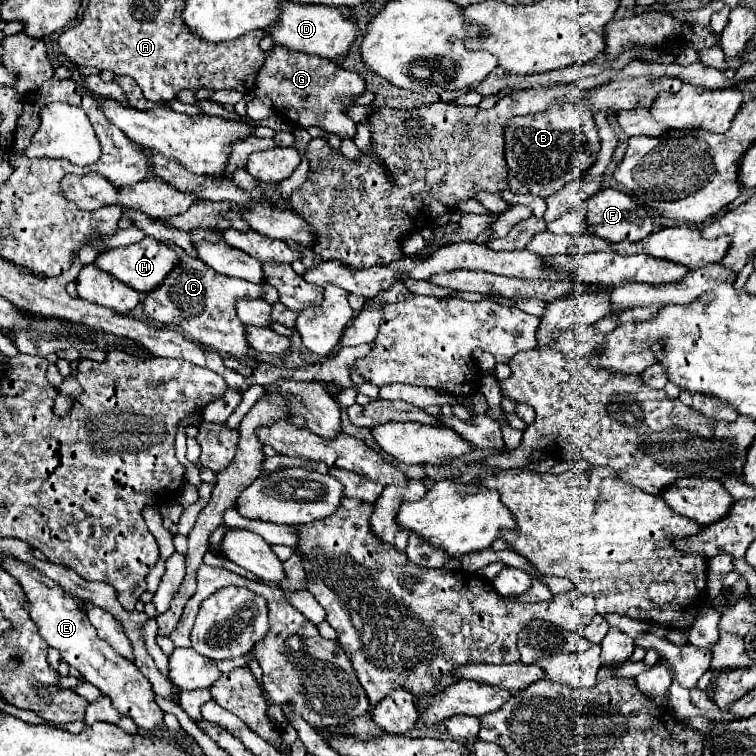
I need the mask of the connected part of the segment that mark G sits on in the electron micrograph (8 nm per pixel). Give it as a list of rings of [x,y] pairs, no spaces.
[[[274,46],[270,54],[266,54],[266,62],[262,72],[258,74],[254,94],[258,98],[270,98],[276,112],[284,114],[290,122],[300,128],[318,126],[328,134],[344,138],[354,138],[356,124],[346,116],[346,108],[354,104],[354,100],[364,92],[366,84],[358,72],[344,70],[342,66],[318,58],[308,56],[304,52],[290,50],[286,46]]]

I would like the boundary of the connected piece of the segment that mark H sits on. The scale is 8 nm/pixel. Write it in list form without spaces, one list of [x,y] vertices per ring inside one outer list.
[[[146,236],[142,238],[140,242],[136,244],[130,244],[130,246],[120,246],[120,248],[112,248],[112,250],[106,250],[104,254],[98,256],[98,260],[94,262],[100,270],[104,272],[110,272],[112,276],[116,276],[118,280],[122,280],[124,284],[128,284],[130,288],[138,290],[138,292],[150,292],[154,288],[158,288],[166,274],[170,274],[170,270],[178,264],[178,258],[174,256],[174,250],[168,248],[166,244]]]

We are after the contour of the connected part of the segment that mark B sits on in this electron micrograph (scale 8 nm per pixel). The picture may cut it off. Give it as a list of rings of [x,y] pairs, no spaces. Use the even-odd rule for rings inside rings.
[[[556,102],[546,112],[514,116],[504,126],[504,140],[504,156],[510,172],[530,190],[530,194],[540,198],[548,198],[564,184],[584,176],[600,150],[594,112],[586,102]]]

